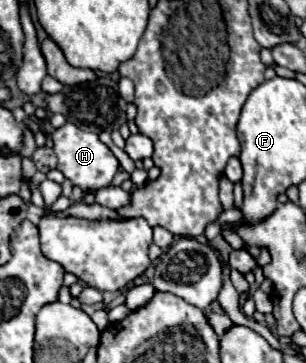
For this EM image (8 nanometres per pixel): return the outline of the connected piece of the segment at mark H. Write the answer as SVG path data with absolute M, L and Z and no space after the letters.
M66 122L62 128L54 130L50 134L52 142L54 142L54 152L58 156L58 170L76 186L80 186L82 190L90 190L90 188L104 188L110 184L110 180L114 178L114 174L118 172L120 162L116 160L116 156L108 150L108 146L104 146L96 134L92 132L84 132L80 128L76 128L74 124Z

